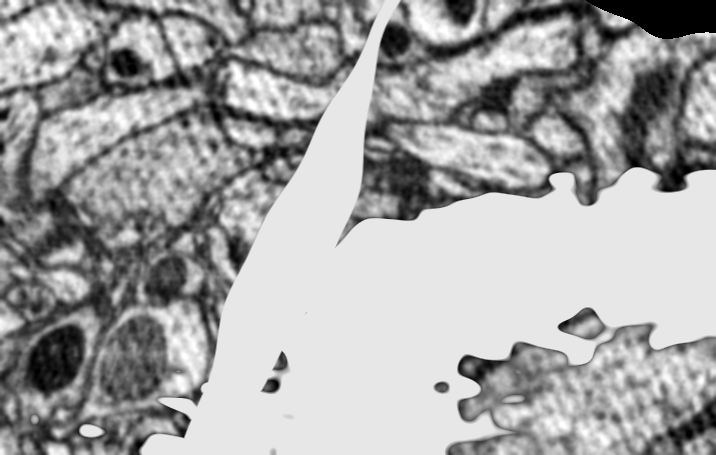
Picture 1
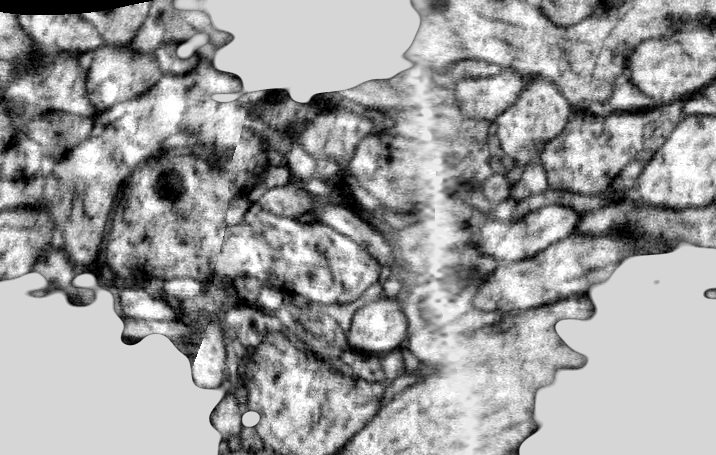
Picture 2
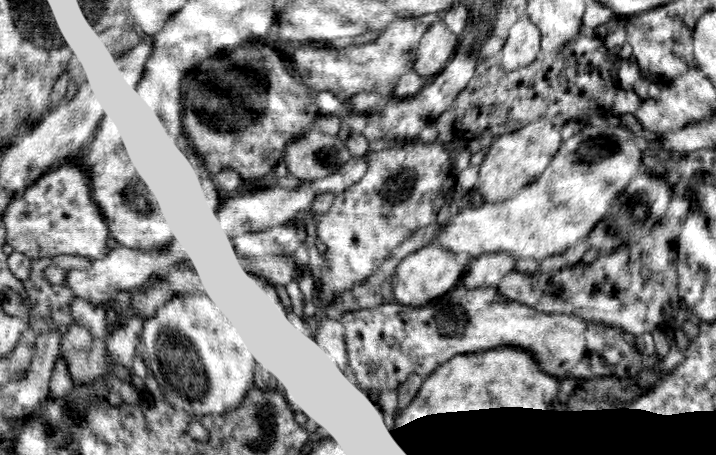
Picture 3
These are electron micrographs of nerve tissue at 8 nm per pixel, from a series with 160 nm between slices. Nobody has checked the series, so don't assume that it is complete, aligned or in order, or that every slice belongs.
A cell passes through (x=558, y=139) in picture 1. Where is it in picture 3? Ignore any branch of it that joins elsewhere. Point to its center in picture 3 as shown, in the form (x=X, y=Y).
(x=522, y=45)

